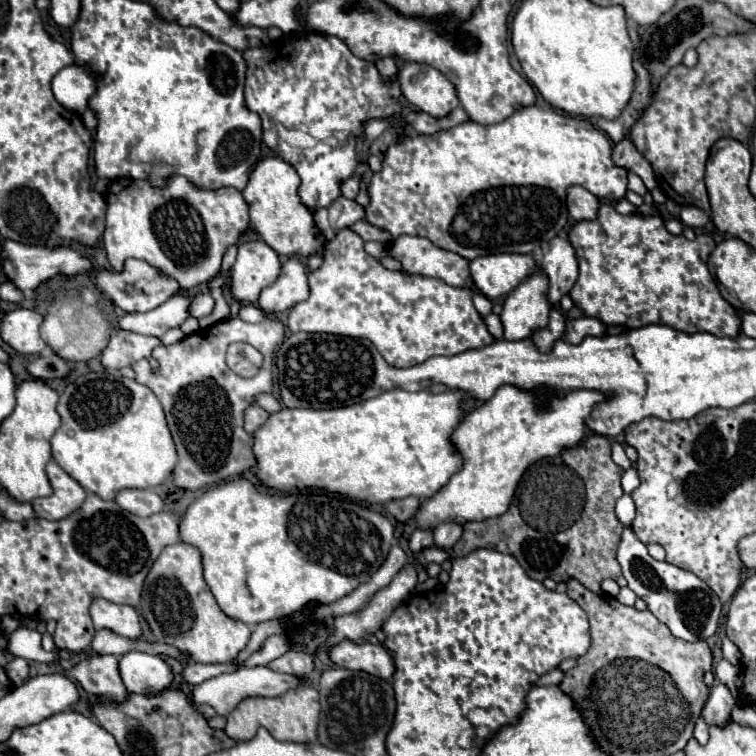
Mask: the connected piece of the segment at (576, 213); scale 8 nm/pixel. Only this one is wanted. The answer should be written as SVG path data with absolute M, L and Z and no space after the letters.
M574 185L568 189L566 203L568 203L568 213L576 221L594 221L598 209L600 209L598 197L580 185Z

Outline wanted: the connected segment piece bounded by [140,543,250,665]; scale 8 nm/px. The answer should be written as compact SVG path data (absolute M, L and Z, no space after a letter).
M186 543L168 545L154 561L142 591L142 613L154 641L174 645L192 663L228 663L250 641L246 623L226 617L202 577L200 551Z

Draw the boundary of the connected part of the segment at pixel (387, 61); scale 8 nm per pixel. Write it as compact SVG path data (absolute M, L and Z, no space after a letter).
M380 57L380 59L376 59L374 63L376 63L376 67L378 67L378 71L380 71L380 75L382 75L384 79L390 79L390 77L396 75L396 71L398 71L398 67L396 67L396 63L394 63L392 57Z

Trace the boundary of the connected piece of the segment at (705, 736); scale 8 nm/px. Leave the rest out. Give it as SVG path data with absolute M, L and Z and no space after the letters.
M702 717L696 721L693 736L701 745L705 745L709 739L709 726Z

